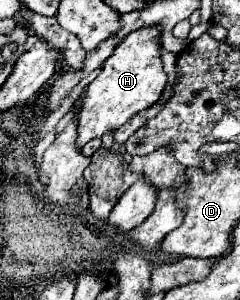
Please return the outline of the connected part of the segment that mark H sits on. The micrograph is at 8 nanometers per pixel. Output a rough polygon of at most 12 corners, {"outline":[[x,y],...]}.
{"outline":[[162,27],[132,31],[84,89],[78,147],[152,107]]}

